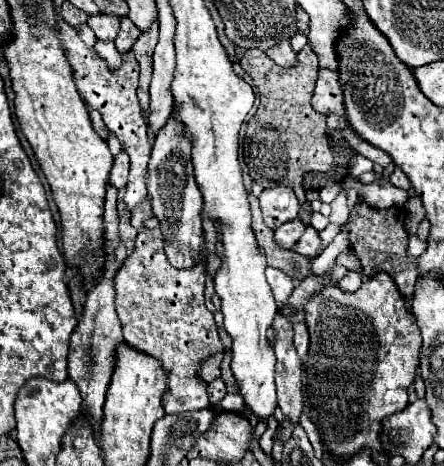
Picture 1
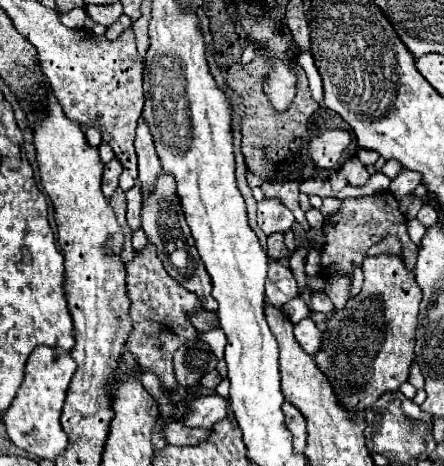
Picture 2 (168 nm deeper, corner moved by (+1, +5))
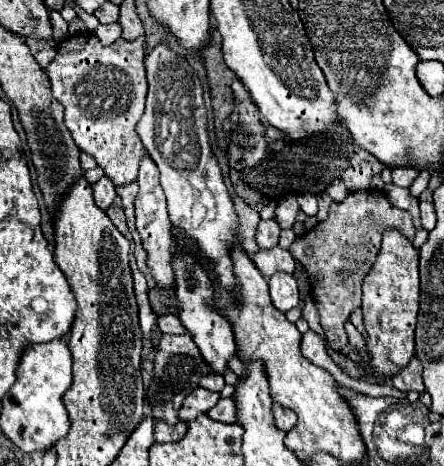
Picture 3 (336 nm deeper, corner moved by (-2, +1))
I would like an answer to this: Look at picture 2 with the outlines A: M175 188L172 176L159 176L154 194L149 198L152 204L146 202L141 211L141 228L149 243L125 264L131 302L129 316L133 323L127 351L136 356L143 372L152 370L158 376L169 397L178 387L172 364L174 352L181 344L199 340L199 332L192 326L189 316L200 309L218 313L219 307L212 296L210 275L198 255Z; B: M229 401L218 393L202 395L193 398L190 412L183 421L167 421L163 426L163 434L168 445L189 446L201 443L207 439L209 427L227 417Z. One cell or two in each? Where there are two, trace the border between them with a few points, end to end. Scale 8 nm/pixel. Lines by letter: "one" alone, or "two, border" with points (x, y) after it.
A: two, border (149, 243), (155, 248), (157, 258), (165, 271), (196, 296), (201, 308)
B: two, border (181, 423), (190, 427), (198, 426), (208, 429)

